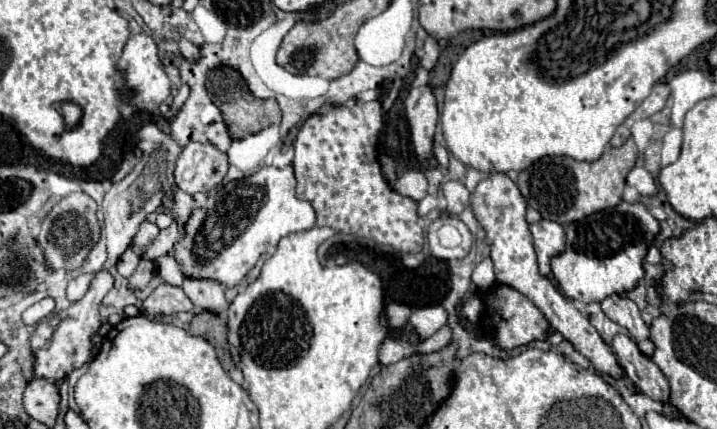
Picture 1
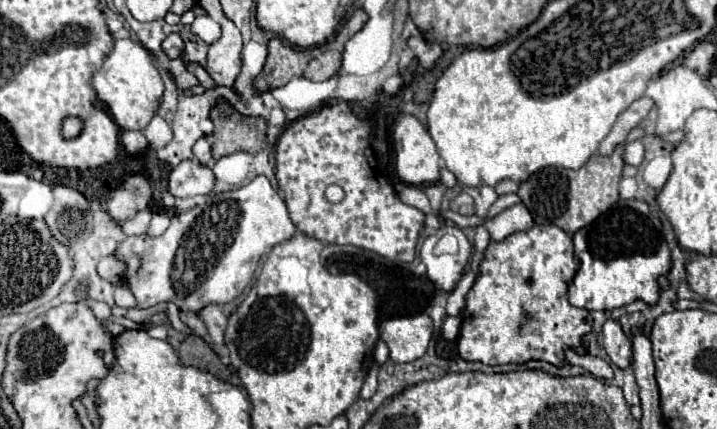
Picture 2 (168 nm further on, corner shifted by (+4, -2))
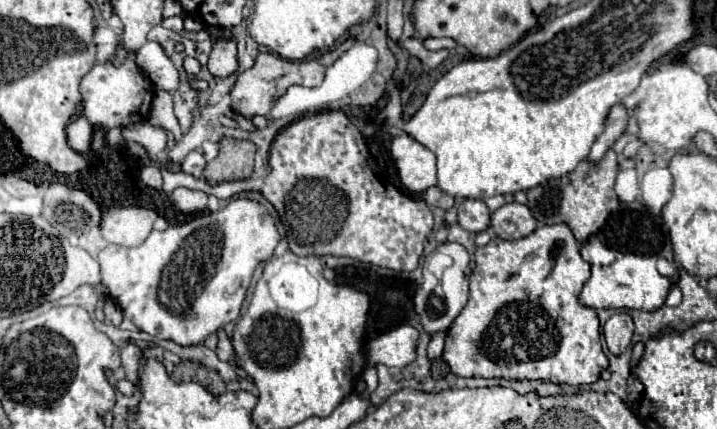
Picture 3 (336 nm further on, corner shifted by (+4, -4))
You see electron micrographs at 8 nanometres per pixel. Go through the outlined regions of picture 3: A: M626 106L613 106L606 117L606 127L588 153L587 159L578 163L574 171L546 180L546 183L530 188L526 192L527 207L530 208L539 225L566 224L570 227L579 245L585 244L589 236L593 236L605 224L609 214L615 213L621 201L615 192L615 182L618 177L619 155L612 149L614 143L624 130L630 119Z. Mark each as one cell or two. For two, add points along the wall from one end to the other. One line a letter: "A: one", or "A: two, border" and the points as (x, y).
A: two, border (611, 149), (597, 161), (587, 159)

